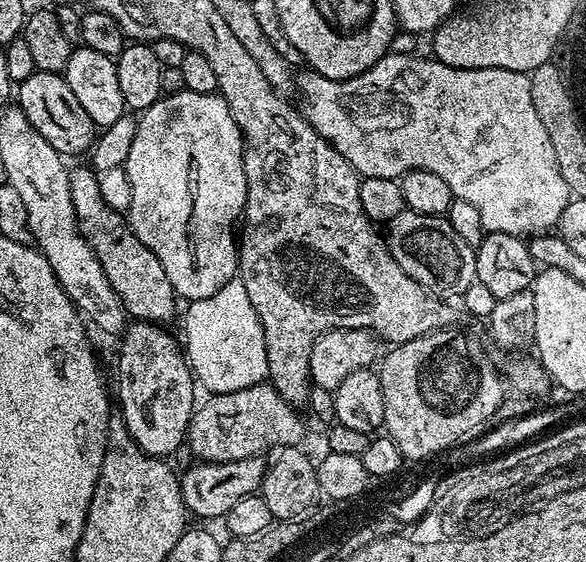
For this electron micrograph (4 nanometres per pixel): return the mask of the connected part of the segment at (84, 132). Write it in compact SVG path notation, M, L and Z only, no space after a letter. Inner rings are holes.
M36 70L29 76L29 80L18 83L17 105L25 112L29 124L53 144L58 154L86 155L90 151L91 143L97 137L97 127L93 120L89 120L89 112L77 104L77 96L73 96L73 88L69 88L63 74L50 74L44 70Z

